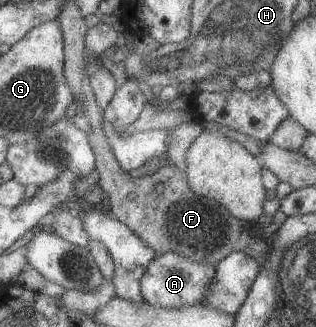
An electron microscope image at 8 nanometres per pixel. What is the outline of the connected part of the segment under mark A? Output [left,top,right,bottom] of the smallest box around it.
[141,252,218,308]

